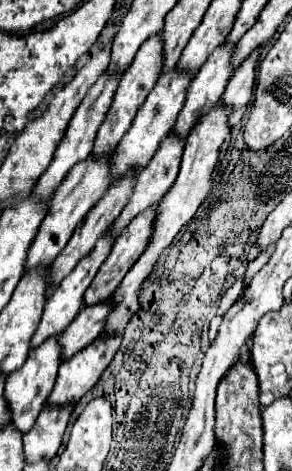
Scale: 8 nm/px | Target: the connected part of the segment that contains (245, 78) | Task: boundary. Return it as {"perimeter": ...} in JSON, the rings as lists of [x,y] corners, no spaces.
{"perimeter":[[[261,48],[253,50],[249,54],[249,58],[243,60],[241,66],[233,72],[233,76],[227,84],[227,90],[225,90],[221,100],[225,102],[225,106],[229,106],[231,114],[239,112],[239,110],[245,110],[249,100],[251,100],[253,82],[255,82],[255,68],[257,68],[259,56],[261,56]]]}

